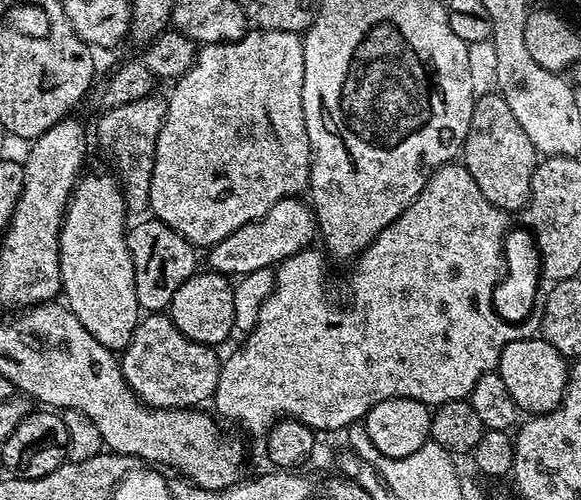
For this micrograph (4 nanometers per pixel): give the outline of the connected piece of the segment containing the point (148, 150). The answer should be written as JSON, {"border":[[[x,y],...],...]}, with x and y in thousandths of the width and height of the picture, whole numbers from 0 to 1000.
{"border":[[[267,186],[241,202],[220,202],[220,210],[177,220],[169,238],[169,286],[196,324],[194,340],[217,392],[217,420],[225,432],[238,430],[231,434],[250,432],[258,412],[269,290],[286,232],[286,198],[275,190]]]}

